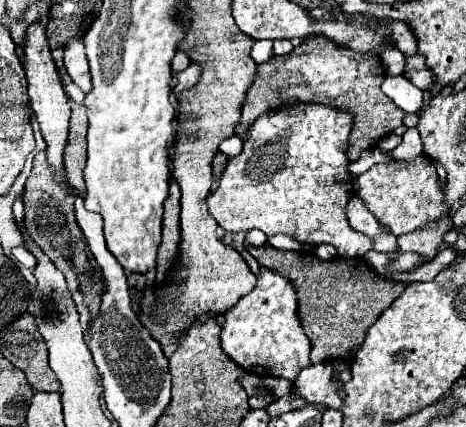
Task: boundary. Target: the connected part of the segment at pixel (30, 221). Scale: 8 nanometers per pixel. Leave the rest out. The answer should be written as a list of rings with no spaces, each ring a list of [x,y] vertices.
[[[38,152],[34,156],[34,168],[32,168],[32,174],[26,182],[22,200],[24,200],[24,228],[26,228],[28,236],[54,262],[54,266],[64,274],[64,278],[68,282],[68,290],[76,292],[78,290],[78,274],[88,270],[86,240],[84,240],[84,234],[78,228],[76,218],[74,218],[74,194],[66,184],[58,182],[50,174],[50,166],[46,166],[44,152]]]

